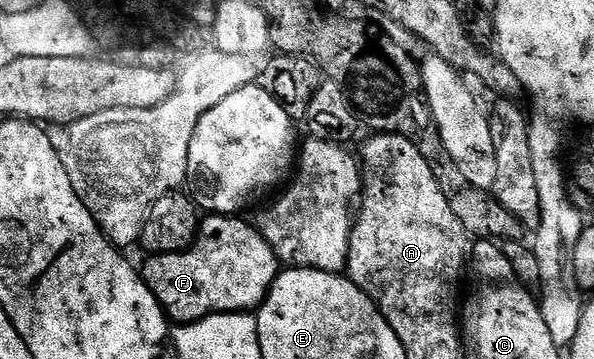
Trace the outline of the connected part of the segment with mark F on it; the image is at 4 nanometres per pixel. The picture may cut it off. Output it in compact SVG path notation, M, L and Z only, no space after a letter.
M206 215L200 221L200 236L195 240L190 248L185 249L183 253L160 253L149 258L150 262L146 266L141 266L140 272L145 280L147 287L156 295L156 299L162 304L162 310L165 311L167 318L174 323L189 323L199 321L201 317L211 317L214 313L245 313L254 311L265 301L267 293L274 285L274 280L278 278L280 272L280 262L272 247L264 239L264 235L259 233L253 224L250 225L238 215Z

